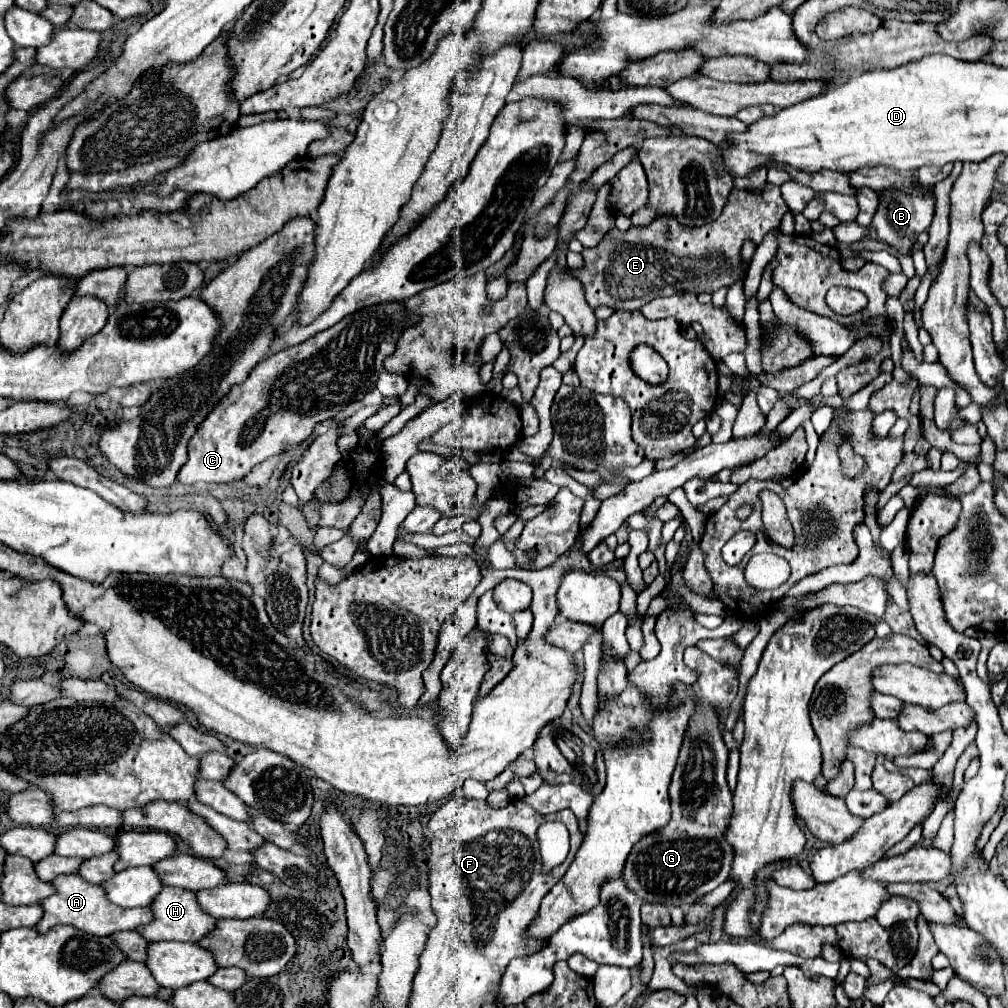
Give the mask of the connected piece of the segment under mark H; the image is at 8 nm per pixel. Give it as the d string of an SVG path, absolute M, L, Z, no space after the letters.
M164 888L154 904L152 904L152 912L154 912L154 922L148 926L142 926L138 932L148 938L150 942L160 942L160 940L180 940L180 942L198 942L200 938L204 938L208 932L214 930L216 922L210 914L206 914L204 910L200 910L200 904L196 902L196 892L190 890L180 890L180 888Z

